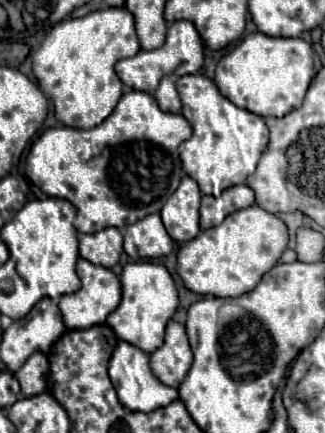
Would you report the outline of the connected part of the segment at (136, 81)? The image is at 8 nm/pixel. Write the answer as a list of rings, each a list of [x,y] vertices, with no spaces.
[[[178,20],[178,22],[170,24],[168,36],[166,36],[166,42],[162,48],[140,50],[136,56],[116,62],[114,70],[126,86],[154,96],[162,112],[180,112],[182,104],[176,94],[176,78],[180,78],[184,74],[196,74],[200,70],[202,62],[204,62],[204,46],[202,46],[202,40],[200,40],[194,24],[190,20]]]

